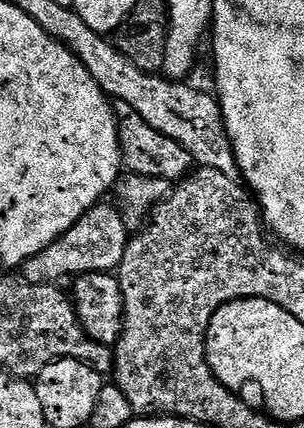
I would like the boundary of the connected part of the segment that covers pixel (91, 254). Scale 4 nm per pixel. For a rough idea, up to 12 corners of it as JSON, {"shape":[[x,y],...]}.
{"shape":[[109,202],[23,266],[28,284],[120,269],[131,234]]}

